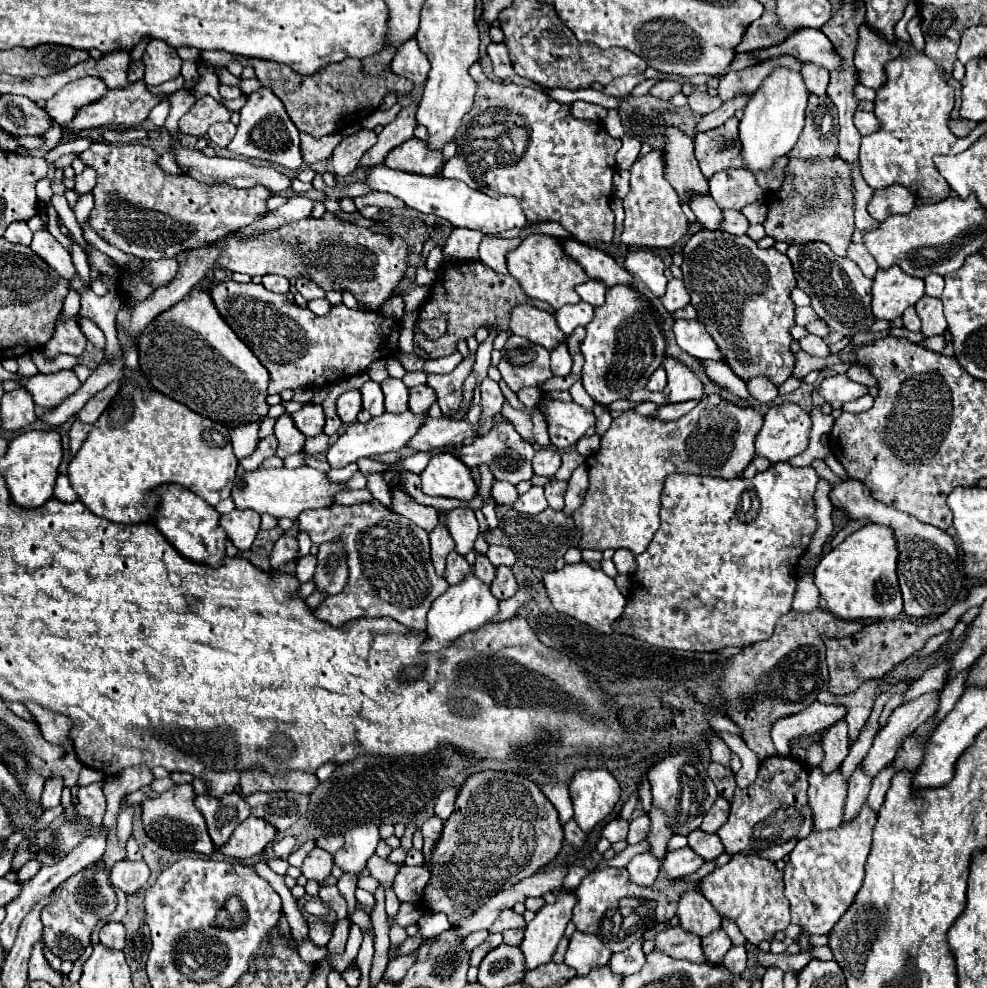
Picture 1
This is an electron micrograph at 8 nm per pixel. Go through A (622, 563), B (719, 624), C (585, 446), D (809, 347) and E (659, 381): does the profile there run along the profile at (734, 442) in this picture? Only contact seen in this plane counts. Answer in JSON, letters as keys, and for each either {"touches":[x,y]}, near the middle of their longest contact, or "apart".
{"A":{"touches":[627,549]},"B":{"touches":[661,500]},"C":{"touches":[597,450]},"D":"apart","E":"apart"}

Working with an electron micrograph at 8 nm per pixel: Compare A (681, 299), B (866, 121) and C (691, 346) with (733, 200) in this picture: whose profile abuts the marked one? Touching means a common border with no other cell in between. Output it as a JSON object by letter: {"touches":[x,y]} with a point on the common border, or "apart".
{"A":"apart","B":"apart","C":"apart"}

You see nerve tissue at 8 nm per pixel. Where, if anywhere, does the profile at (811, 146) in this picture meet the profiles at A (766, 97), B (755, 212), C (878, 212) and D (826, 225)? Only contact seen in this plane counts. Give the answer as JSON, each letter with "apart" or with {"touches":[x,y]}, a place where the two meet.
{"A":{"touches":[802,127]},"B":"apart","C":"apart","D":{"touches":[813,157]}}

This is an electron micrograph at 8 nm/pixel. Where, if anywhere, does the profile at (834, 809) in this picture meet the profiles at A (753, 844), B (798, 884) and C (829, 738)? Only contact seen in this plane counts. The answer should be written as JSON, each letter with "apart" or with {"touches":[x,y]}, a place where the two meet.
{"A":{"touches":[808,800]},"B":{"touches":[828,829]},"C":{"touches":[827,772]}}

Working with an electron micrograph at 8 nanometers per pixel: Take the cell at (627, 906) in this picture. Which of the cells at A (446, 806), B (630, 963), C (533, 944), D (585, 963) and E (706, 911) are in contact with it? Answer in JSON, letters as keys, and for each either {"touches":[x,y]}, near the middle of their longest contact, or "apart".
{"A":"apart","B":{"touches":[628,946]},"C":{"touches":[574,905]},"D":{"touches":[598,938]},"E":{"touches":[682,896]}}

